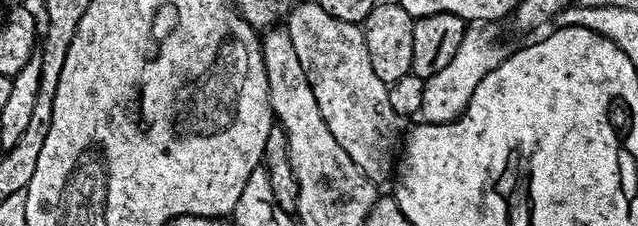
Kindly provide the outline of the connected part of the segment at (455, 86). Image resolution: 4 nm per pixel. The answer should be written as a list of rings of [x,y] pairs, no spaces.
[[[472,25],[465,30],[462,45],[458,45],[458,53],[450,60],[446,69],[434,73],[426,80],[422,93],[422,109],[420,115],[425,124],[451,123],[458,119],[466,109],[470,97],[474,97],[474,89],[478,89],[478,81],[486,77],[497,68],[503,59],[507,58],[508,51],[499,41],[500,37],[492,25]]]

